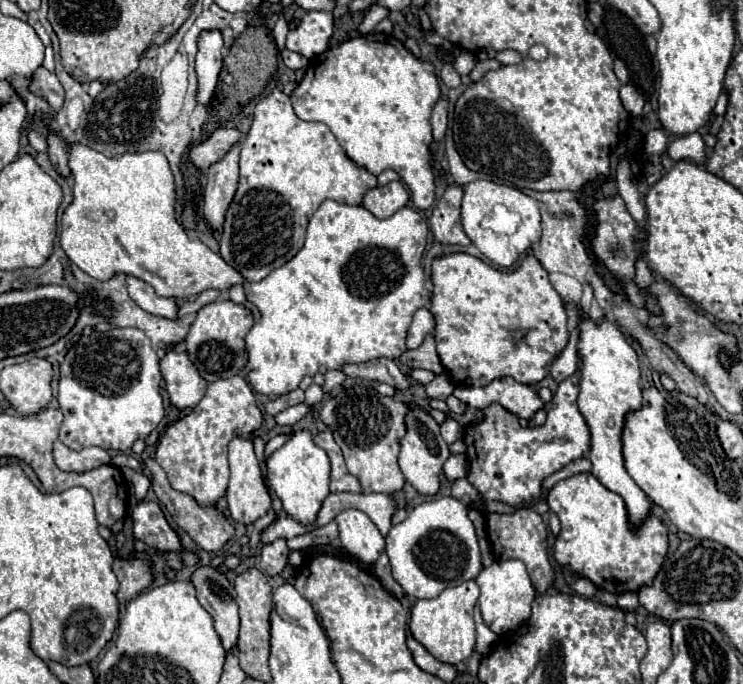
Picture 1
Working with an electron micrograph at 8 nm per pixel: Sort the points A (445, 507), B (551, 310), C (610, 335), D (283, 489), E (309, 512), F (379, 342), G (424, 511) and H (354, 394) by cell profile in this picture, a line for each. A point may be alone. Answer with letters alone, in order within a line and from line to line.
A G
B
C
D E
F
H

